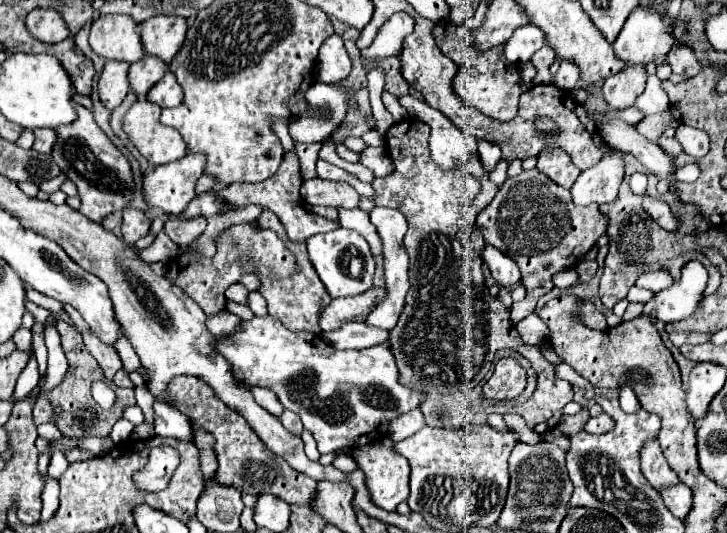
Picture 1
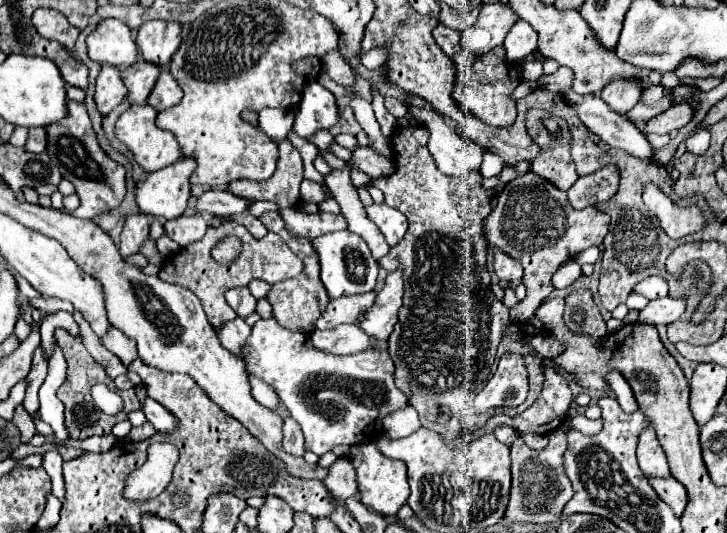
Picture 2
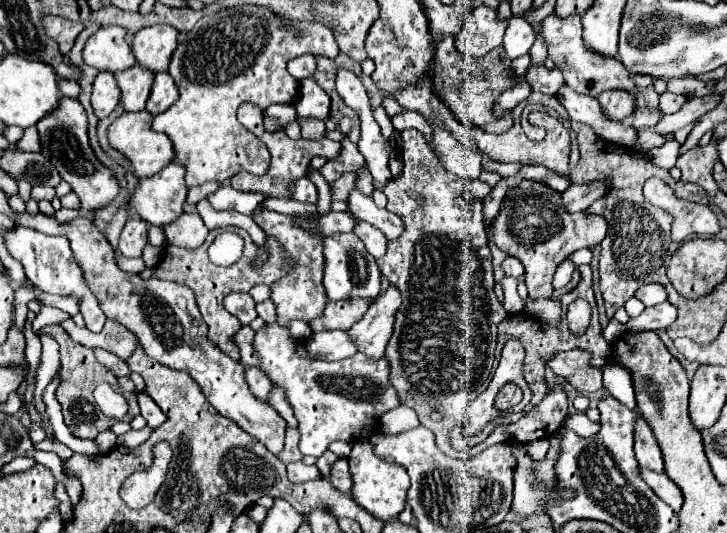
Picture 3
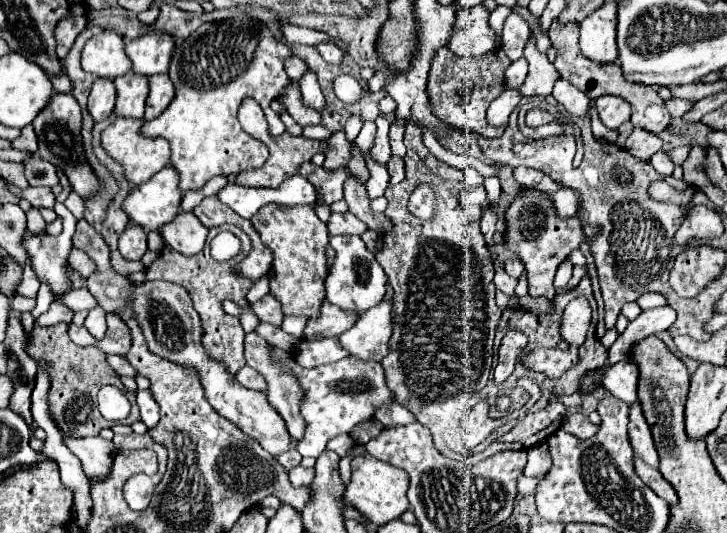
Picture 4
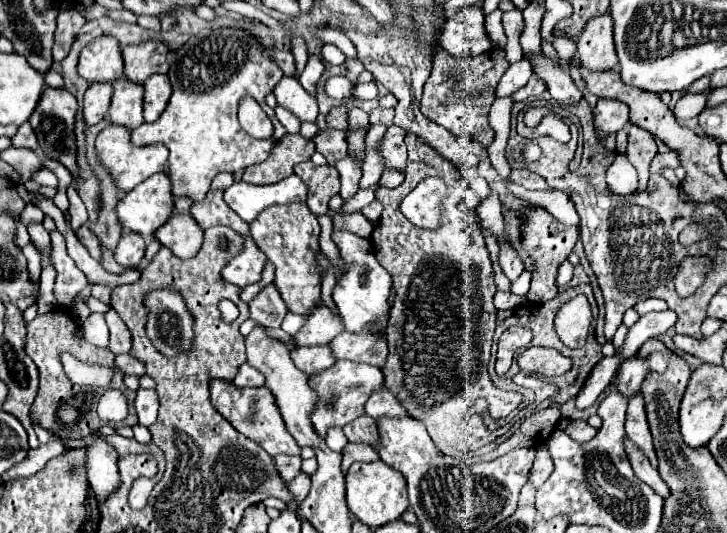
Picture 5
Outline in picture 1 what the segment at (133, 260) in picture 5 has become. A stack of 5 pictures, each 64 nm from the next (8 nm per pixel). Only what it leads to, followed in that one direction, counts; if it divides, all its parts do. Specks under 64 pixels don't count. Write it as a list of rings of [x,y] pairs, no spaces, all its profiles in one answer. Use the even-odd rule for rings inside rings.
[[[126,208],[122,212],[122,240],[130,246],[136,248],[134,242],[144,238],[150,232],[150,220],[146,218],[146,214],[142,210],[130,210]]]

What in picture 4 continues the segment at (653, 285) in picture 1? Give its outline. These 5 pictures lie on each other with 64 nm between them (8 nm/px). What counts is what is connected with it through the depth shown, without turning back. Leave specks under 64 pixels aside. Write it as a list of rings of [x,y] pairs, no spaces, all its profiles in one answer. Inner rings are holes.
[[[642,294],[638,300],[638,306],[642,310],[650,310],[650,308],[658,308],[658,306],[666,306],[666,298],[662,294]]]

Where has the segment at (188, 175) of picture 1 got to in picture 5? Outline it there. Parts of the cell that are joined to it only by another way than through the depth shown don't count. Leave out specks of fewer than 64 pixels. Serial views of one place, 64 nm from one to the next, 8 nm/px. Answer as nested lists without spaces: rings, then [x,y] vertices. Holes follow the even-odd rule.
[[[164,172],[140,182],[116,204],[116,216],[122,230],[140,236],[152,236],[172,212],[174,196],[170,194],[170,178]]]

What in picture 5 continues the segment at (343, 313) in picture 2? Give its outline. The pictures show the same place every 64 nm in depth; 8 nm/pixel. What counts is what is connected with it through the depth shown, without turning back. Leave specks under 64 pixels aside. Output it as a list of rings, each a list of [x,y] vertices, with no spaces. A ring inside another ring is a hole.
[[[320,304],[306,316],[306,324],[300,328],[300,332],[296,332],[296,336],[292,336],[292,342],[298,348],[320,346],[328,344],[328,340],[332,340],[332,336],[338,336],[340,332],[344,332],[344,322],[340,320],[340,316],[334,316],[328,306]]]

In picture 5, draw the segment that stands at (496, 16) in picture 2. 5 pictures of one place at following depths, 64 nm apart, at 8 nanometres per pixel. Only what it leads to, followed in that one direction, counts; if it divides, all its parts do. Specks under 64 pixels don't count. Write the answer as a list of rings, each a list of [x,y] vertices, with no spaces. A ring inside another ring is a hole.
[[[480,6],[460,8],[450,16],[440,32],[438,44],[450,56],[478,56],[492,48],[492,42],[484,28],[484,12]]]

